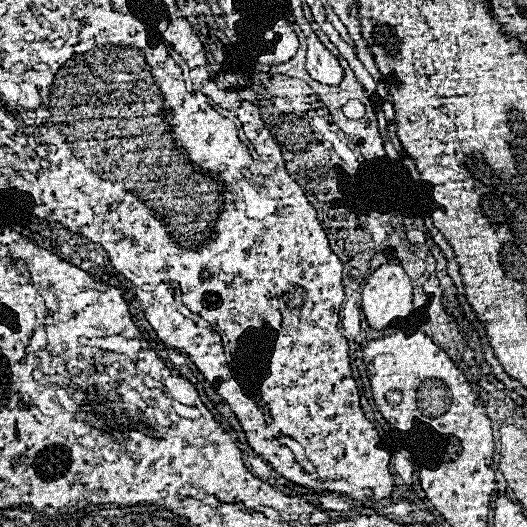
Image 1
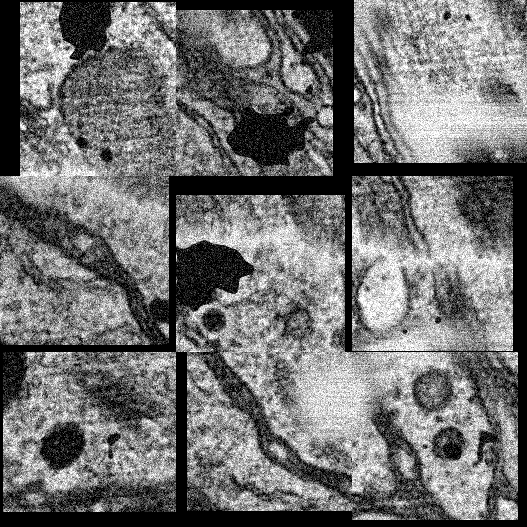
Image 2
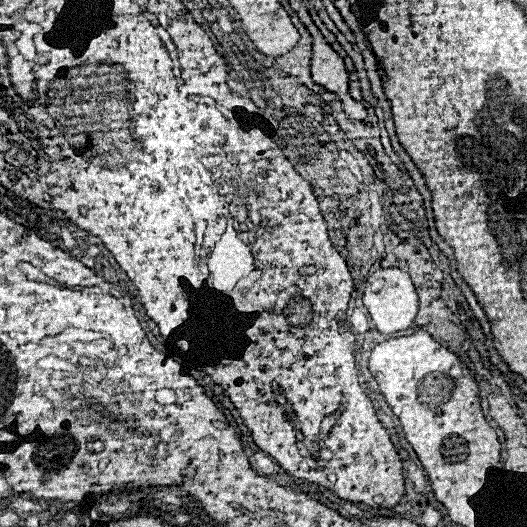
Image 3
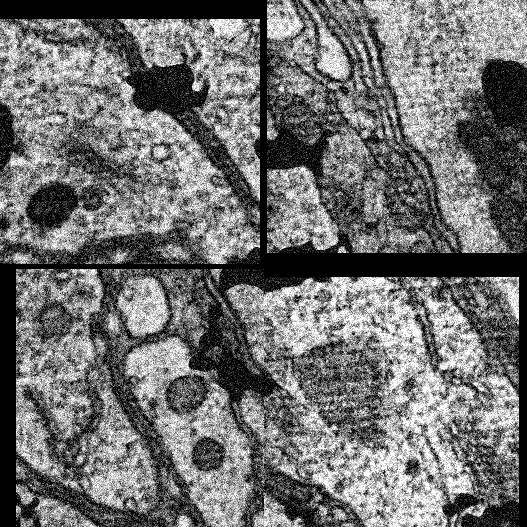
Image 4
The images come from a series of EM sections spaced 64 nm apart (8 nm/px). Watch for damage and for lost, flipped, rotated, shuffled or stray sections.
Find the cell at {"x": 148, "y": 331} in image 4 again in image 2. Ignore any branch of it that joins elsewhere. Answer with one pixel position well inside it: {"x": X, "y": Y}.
{"x": 383, "y": 298}

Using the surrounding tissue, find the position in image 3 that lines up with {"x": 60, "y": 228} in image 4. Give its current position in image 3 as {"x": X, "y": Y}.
{"x": 64, "y": 473}

